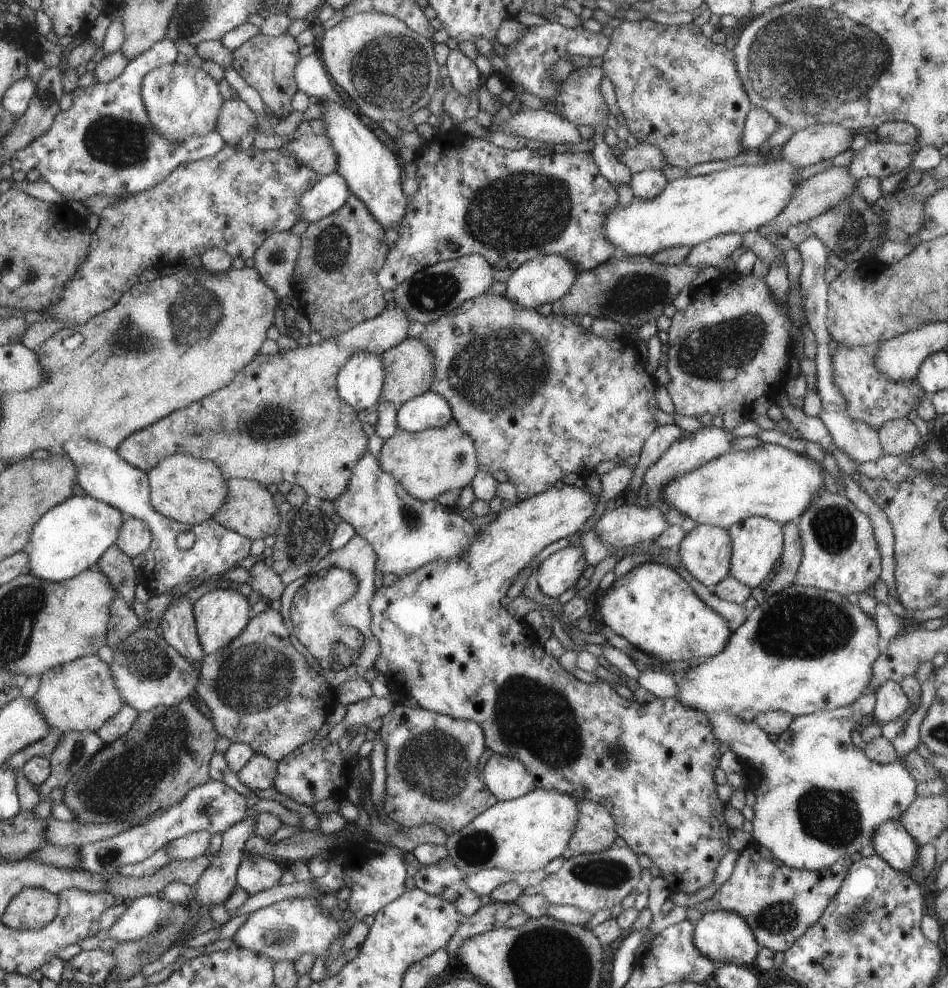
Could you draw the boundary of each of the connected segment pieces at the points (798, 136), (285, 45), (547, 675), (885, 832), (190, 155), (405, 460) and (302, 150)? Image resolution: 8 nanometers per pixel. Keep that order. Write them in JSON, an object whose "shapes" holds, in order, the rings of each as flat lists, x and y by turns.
{"shapes":[[[835,124,812,125,795,131,776,154,799,169,843,153,850,146,853,131]],[[258,33,232,51,231,67,247,85,257,91,266,105,267,112,279,118,278,120,283,120,292,112,289,100,295,94,297,82,293,82,293,66,298,65,297,60,300,60,300,55,297,54,294,38,285,33,277,37,267,37]],[[564,485,561,490,551,487,543,493,516,502,511,508,485,519,485,526,483,526,479,538,461,557,449,561,431,562,409,575,397,578,387,588,381,586,369,602,372,617,370,630,380,647,373,667,383,677,389,677,391,684,397,684,397,682,401,684,401,675,403,675,403,688,407,691,407,695,417,701,418,707,421,709,477,723,486,732,487,748,503,757,517,759,534,778,537,788,559,791,562,794,571,795,577,800,586,799,605,807,617,823,619,837,625,841,625,845,629,846,635,854,647,855,652,864,660,870,662,878,666,879,668,883,674,883,677,892,691,894,705,887,711,881,719,860,728,852,725,850,727,834,725,834,723,806,717,798,715,782,713,782,713,770,717,768,719,760,715,758,715,752,717,752,717,744,720,742,717,742,717,738,714,736,708,716,689,707,683,707,673,698,656,697,651,702,637,704,635,700,625,700,625,698,618,696,605,681,593,682,593,684,579,682,572,674,565,672,557,664,557,660,553,660,545,652,544,646,533,646,537,641,534,630,525,630,525,626,521,622,513,620,505,608,499,604,499,600,506,596,515,572,519,572,541,548,549,546,555,540,565,539,565,536,577,533,594,514,597,501,598,496,593,495,585,486,577,488,577,486]],[[887,820,874,833,872,842,870,843,877,854,885,863,889,864,895,871,902,871,902,874,907,875,908,879,915,881,911,878,912,871,917,867,917,850,920,848,917,842,905,831,905,828,898,822,898,820]],[[165,37,155,42,151,49,145,50,132,59,123,74,112,82,94,83,86,88,77,87,71,93,73,102,70,108,60,112,52,128,46,134,18,151,9,161,9,165,15,171,20,170,25,173,36,169,42,179,65,196,68,202,87,201,89,198,100,195,109,198,143,193,162,182,167,174,180,165,215,157,215,154,218,154,225,145,222,136,216,131,207,135,190,137,181,143,171,143,170,140,163,139,162,135,150,126,141,98,142,78,154,67,173,63,176,55,175,44]],[[450,421,443,427,431,427,420,432,409,433,396,429,393,436,382,443,376,460,383,471,402,483,405,491,418,500,432,500,445,491,461,490,473,481,478,471,477,444,469,434,464,434,457,422]],[[295,132,293,140,281,148,293,155,302,166,309,167,320,176,335,171,336,157,324,135,316,136,310,132,305,135]]]}

